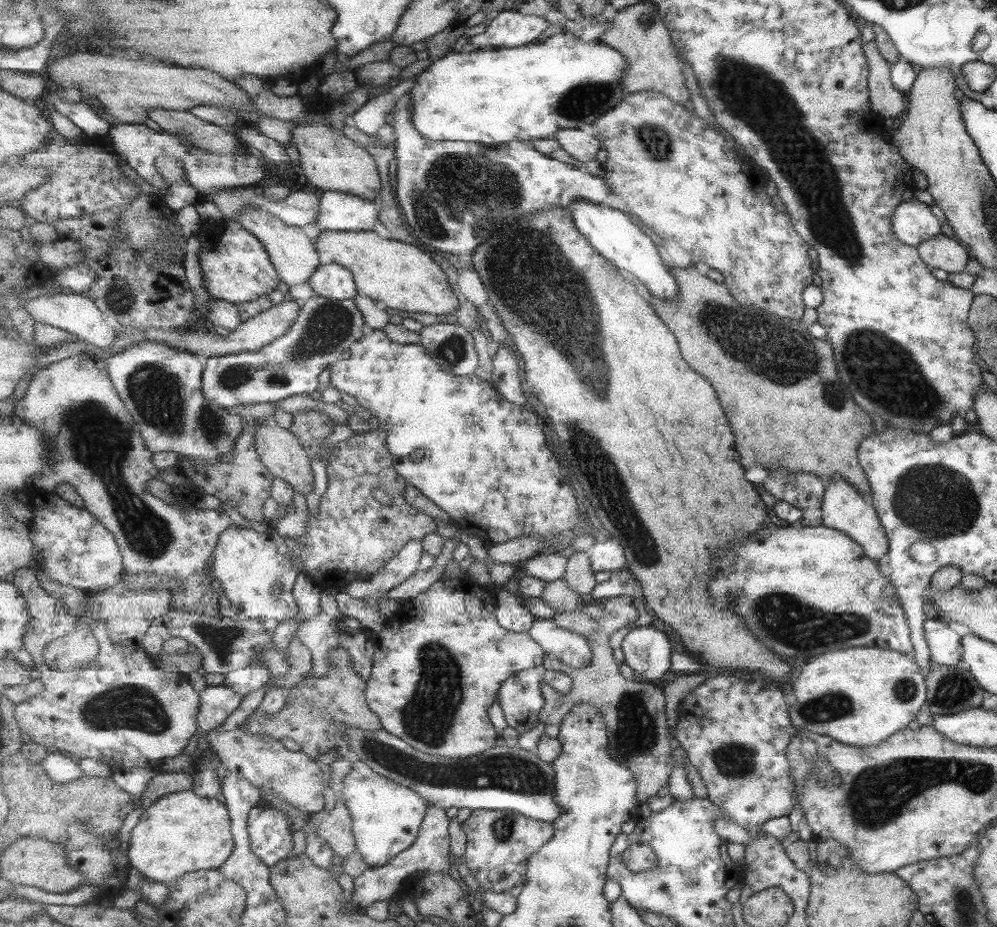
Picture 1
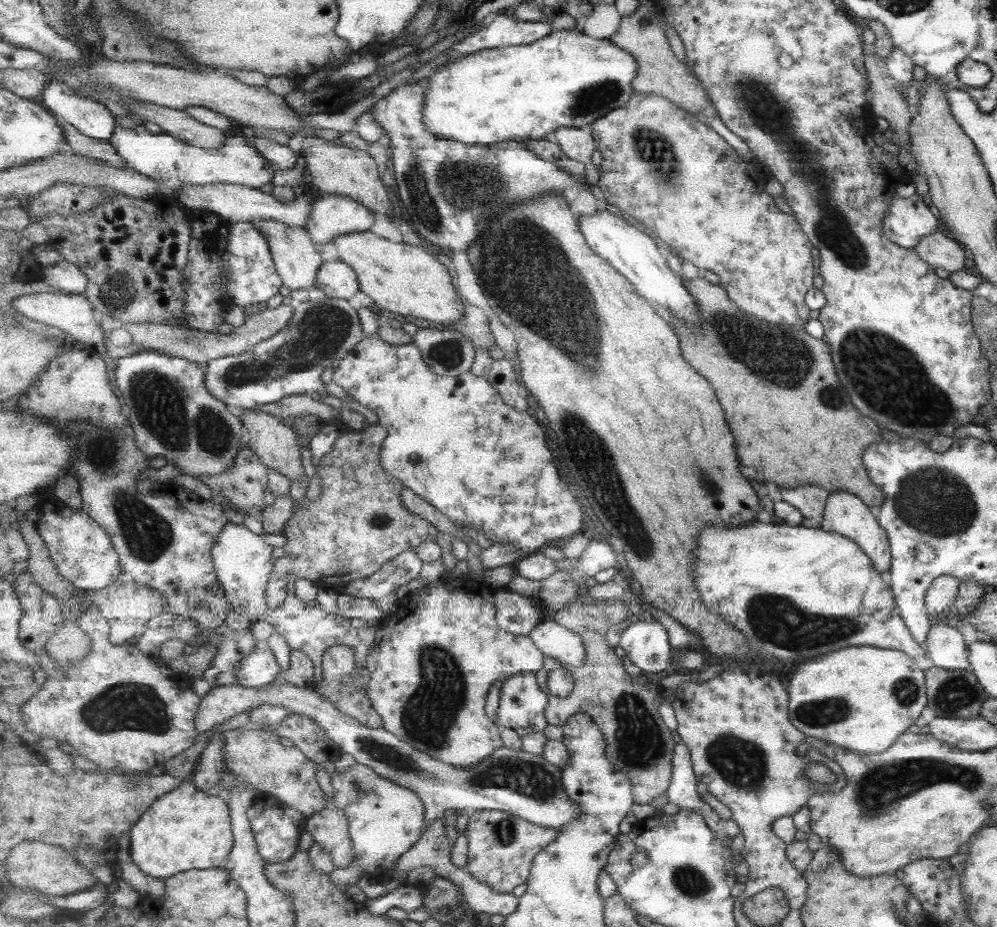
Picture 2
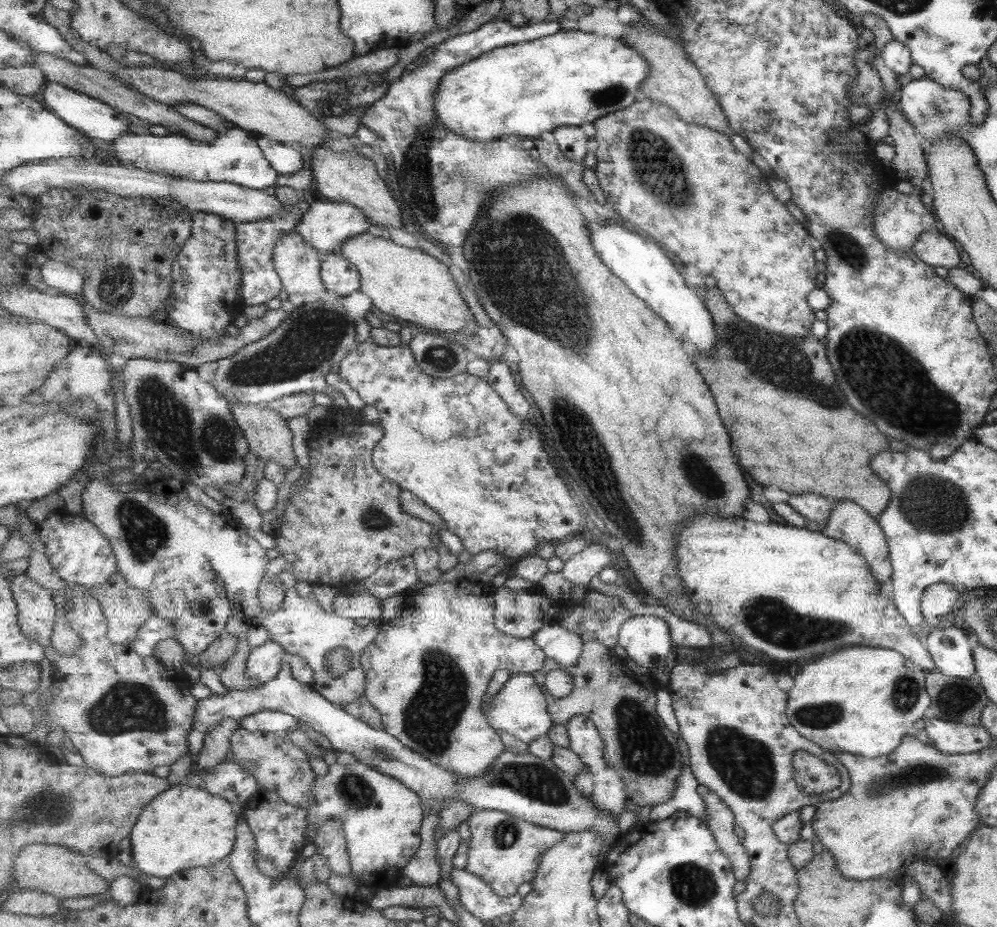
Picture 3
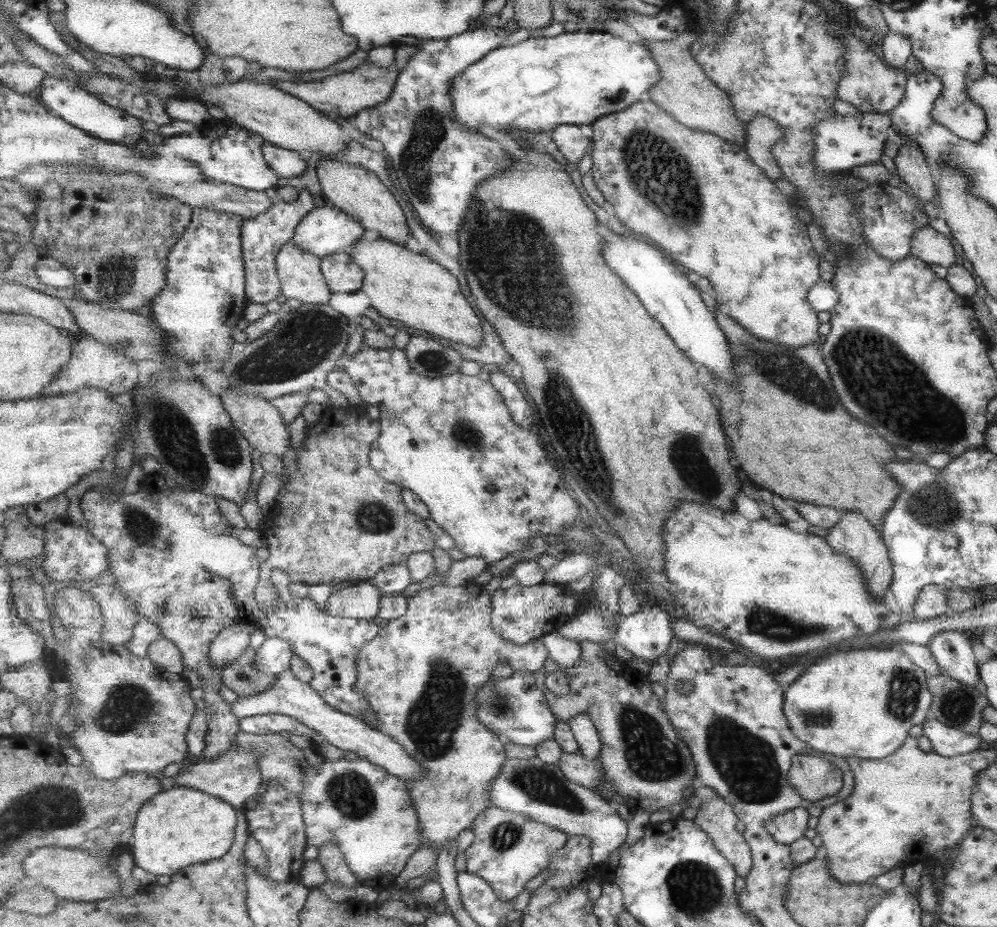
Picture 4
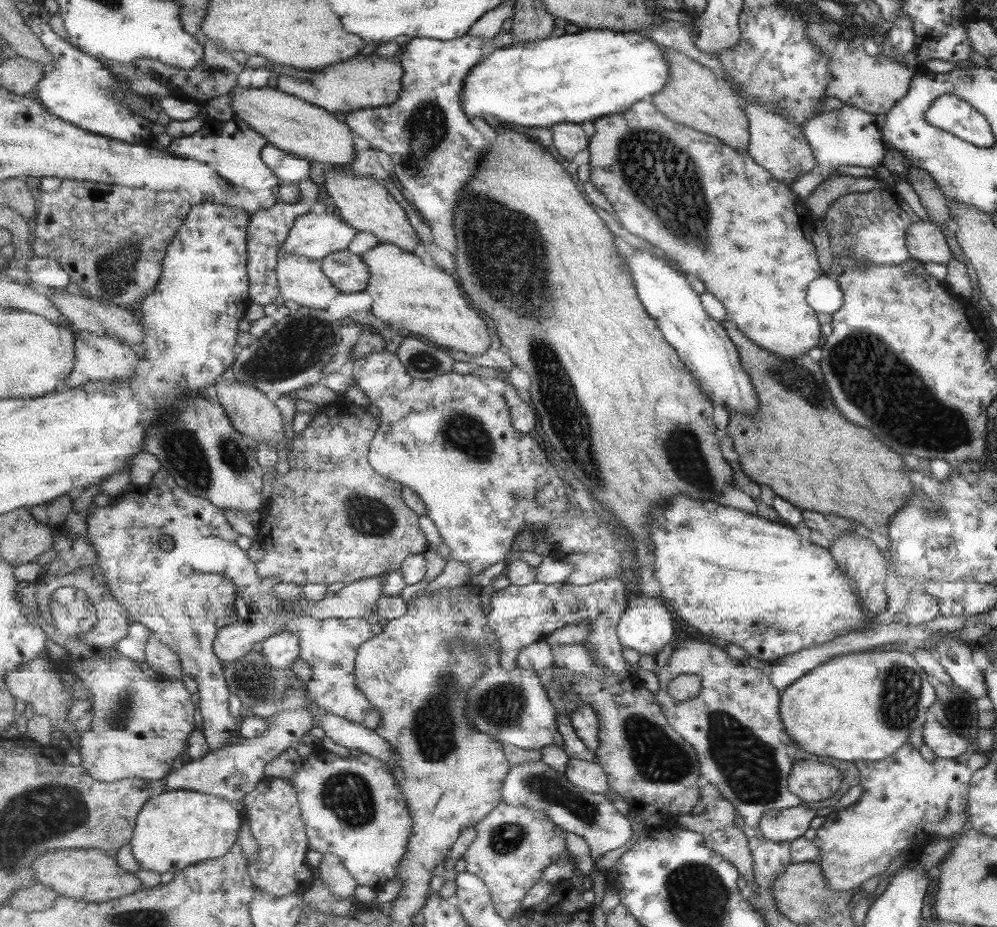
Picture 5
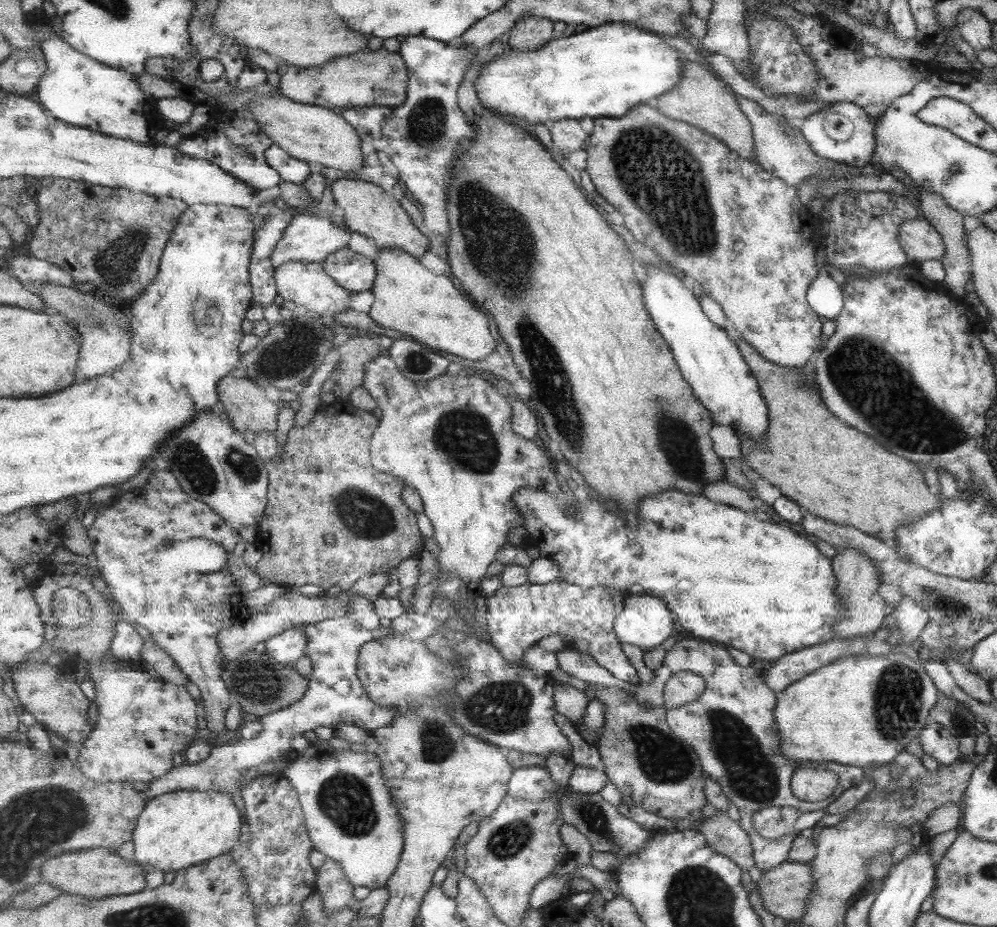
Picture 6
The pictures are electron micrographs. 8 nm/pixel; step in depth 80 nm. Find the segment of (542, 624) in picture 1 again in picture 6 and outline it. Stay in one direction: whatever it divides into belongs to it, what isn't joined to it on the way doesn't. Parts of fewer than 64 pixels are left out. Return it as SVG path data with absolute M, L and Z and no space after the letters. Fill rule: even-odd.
M679 638L665 657L663 666L654 672L654 681L649 684L633 684L619 680L611 671L603 668L590 654L578 651L569 646L558 652L559 666L571 676L603 687L619 687L628 690L639 702L645 706L665 707L665 691L670 678L681 671L689 671L706 680L705 693L679 708L671 708L668 723L674 734L677 734L687 744L694 746L703 771L707 777L718 781L723 792L729 797L740 813L740 824L749 833L753 844L755 866L761 872L775 868L787 861L792 839L782 839L777 842L764 840L755 831L754 816L757 809L771 806L787 806L799 808L798 811L811 811L826 807L836 798L845 794L847 789L857 786L863 781L863 770L853 766L839 764L829 765L826 762L816 763L809 760L791 762L780 753L777 724L774 722L775 696L766 684L763 684L763 671L740 666L735 662L734 655L728 647L712 641L685 640ZM797 768L815 768L826 770L829 768L838 777L838 786L834 788L830 797L820 802L804 804L795 798L789 786L791 774Z

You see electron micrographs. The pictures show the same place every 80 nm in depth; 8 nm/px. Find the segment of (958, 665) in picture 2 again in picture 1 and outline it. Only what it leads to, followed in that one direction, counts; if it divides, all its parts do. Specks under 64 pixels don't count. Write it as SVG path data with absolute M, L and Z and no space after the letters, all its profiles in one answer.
M930 616L922 622L923 636L930 652L930 662L942 665L960 663L962 653L959 635L946 623Z

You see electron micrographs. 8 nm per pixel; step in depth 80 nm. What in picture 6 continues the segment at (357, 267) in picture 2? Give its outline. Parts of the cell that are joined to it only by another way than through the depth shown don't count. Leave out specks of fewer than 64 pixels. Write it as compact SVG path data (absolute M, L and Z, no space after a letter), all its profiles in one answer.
M385 248L374 261L377 280L369 316L384 328L410 335L434 351L481 362L496 353L497 341L490 329L490 315L461 292L451 278L428 270L404 249Z

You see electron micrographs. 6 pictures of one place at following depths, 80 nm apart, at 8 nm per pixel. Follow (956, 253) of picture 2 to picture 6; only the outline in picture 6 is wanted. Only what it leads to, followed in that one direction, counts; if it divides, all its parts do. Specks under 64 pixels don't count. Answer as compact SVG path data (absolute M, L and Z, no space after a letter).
M918 217L902 223L898 230L898 242L907 260L917 264L927 260L941 261L946 253L937 228Z

